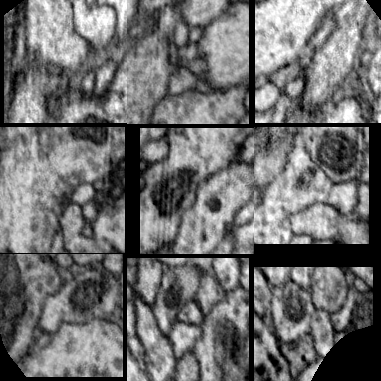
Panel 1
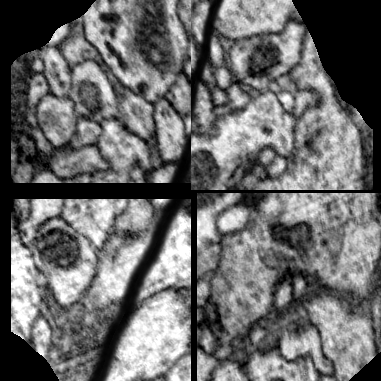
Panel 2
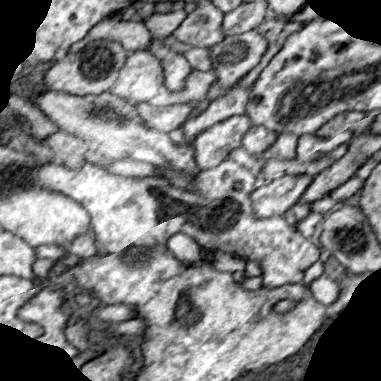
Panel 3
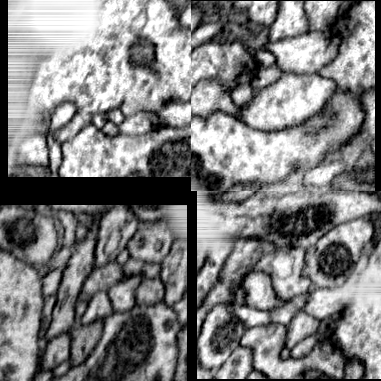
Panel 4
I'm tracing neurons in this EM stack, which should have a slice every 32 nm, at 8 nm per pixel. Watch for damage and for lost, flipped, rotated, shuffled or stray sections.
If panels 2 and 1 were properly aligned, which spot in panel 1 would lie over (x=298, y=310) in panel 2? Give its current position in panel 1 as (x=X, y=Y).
(x=94, y=52)

